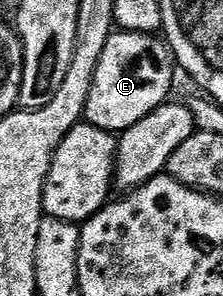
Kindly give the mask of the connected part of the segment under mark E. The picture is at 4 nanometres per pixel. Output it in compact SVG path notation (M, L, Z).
M127 31L113 32L106 43L106 51L102 51L102 59L98 59L98 71L94 71L94 83L90 87L90 99L86 99L83 120L113 135L125 133L130 127L134 127L134 123L146 119L150 111L154 111L169 100L171 93L168 92L172 89L172 69L174 70L172 50L159 36Z

